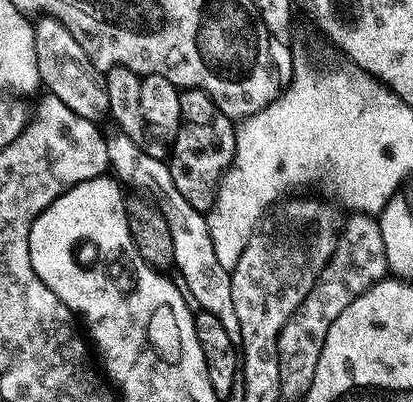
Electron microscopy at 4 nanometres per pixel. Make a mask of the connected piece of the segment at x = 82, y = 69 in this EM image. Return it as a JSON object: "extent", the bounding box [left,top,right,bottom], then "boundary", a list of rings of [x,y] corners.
{"extent":[33,17,110,120],"boundary":[[[42,17],[39,20],[39,23],[33,24],[33,29],[36,69],[41,86],[46,87],[45,90],[49,94],[60,97],[60,101],[64,101],[64,105],[68,105],[72,113],[80,113],[80,117],[85,119],[105,120],[110,110],[103,72],[92,65],[84,49],[76,45],[76,37],[72,37],[72,33],[68,33],[68,29],[60,25],[60,21],[49,17]]]}

